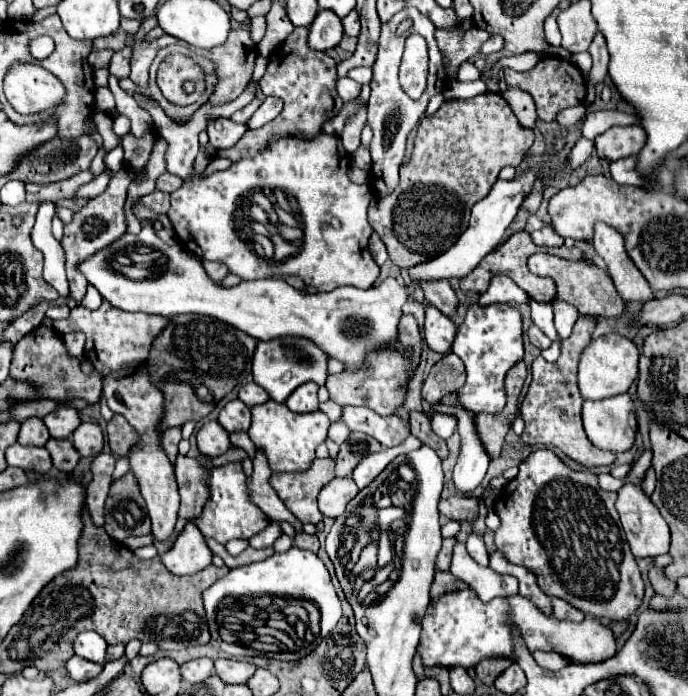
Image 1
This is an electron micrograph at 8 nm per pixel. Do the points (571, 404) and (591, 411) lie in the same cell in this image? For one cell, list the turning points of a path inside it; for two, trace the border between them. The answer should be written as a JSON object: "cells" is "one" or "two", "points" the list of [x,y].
{"cells":"two","points":[[585,400],[582,405],[582,421],[588,439],[598,449],[608,450],[616,454]]}

